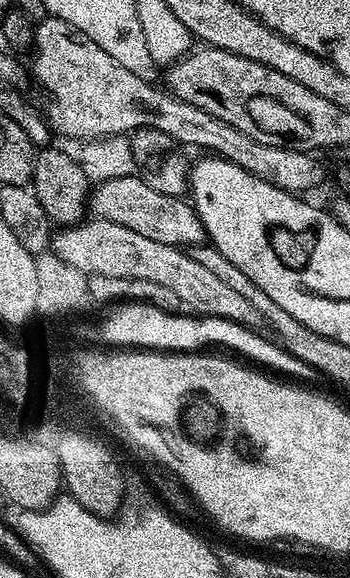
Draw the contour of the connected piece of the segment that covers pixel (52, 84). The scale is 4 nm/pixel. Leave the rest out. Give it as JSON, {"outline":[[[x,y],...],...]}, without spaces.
{"outline":[[[47,16],[46,19],[38,21],[35,24],[35,41],[33,45],[33,53],[35,57],[31,60],[31,72],[35,75],[35,80],[41,87],[47,91],[47,96],[51,101],[48,102],[47,108],[45,107],[45,117],[48,124],[51,125],[52,133],[58,134],[59,132],[63,136],[72,136],[73,139],[79,140],[78,142],[86,142],[96,139],[100,136],[122,136],[124,134],[130,134],[135,131],[136,128],[150,127],[161,130],[161,134],[169,134],[169,138],[173,138],[179,145],[191,148],[207,148],[208,153],[216,156],[222,156],[223,159],[233,162],[237,166],[241,166],[245,170],[249,170],[249,174],[253,174],[257,178],[261,178],[265,182],[269,182],[273,186],[277,186],[281,190],[286,192],[294,192],[296,194],[311,194],[315,187],[323,180],[323,164],[319,160],[314,160],[316,157],[310,152],[300,152],[298,148],[292,148],[290,146],[282,148],[281,146],[269,146],[265,142],[257,142],[253,138],[249,138],[249,134],[241,134],[241,130],[237,130],[237,126],[229,126],[227,122],[221,122],[221,118],[213,118],[213,114],[205,114],[205,110],[197,110],[197,106],[189,106],[189,102],[181,102],[176,96],[172,96],[170,92],[166,90],[160,90],[158,92],[154,87],[154,83],[137,78],[137,74],[133,74],[129,70],[125,70],[125,66],[120,66],[113,58],[109,58],[109,54],[105,54],[105,50],[101,50],[101,46],[97,46],[97,42],[93,42],[93,38],[89,38],[81,30],[77,30],[73,26],[69,26],[69,22],[61,22],[61,18],[56,16]]]}

